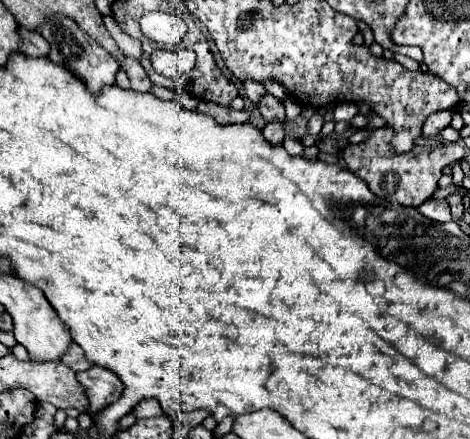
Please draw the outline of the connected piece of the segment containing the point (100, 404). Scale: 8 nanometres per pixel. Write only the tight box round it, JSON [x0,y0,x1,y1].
[76,367,122,415]

